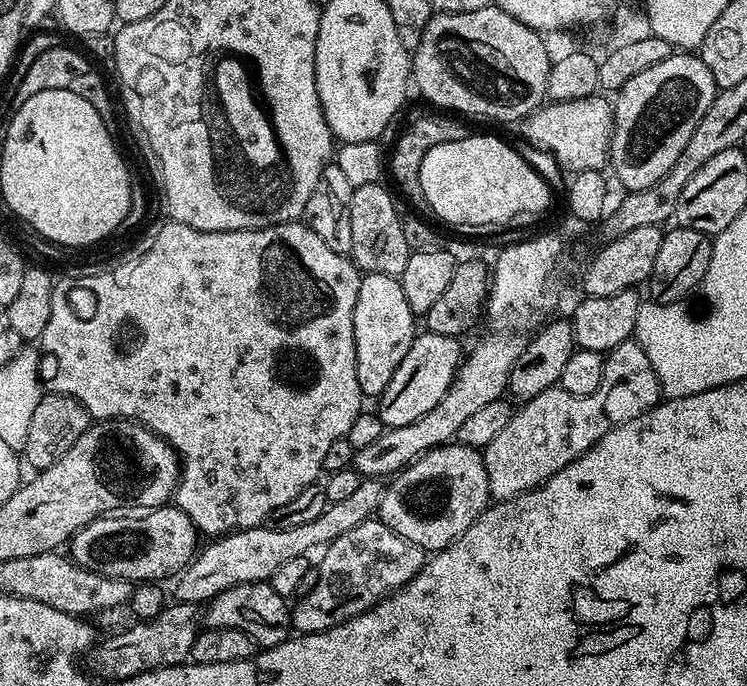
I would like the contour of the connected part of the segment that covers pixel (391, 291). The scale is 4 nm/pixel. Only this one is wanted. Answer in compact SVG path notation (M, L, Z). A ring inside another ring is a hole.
M369 272L361 279L358 302L354 306L354 346L358 386L365 397L378 398L390 386L394 370L398 370L402 358L406 358L406 350L416 340L416 323L418 317L410 310L397 277Z

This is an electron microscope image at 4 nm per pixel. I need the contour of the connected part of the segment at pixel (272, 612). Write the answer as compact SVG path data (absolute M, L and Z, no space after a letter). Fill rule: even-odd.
M267 580L262 582L242 582L238 586L230 586L230 590L222 590L213 600L202 608L202 624L204 628L234 628L242 630L261 649L273 648L287 640L293 631L292 609L289 601L278 590L272 588Z

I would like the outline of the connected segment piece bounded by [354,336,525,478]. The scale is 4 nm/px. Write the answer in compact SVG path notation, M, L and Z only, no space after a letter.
M516 336L482 337L473 346L472 353L469 356L467 353L466 359L456 369L456 376L442 402L438 402L434 410L418 418L418 422L410 426L387 429L373 445L356 450L355 470L364 478L388 478L407 468L417 456L447 445L455 437L458 426L462 426L462 422L466 422L470 414L476 413L489 402L501 399L508 392L508 379L518 358L524 353L524 345L525 341Z

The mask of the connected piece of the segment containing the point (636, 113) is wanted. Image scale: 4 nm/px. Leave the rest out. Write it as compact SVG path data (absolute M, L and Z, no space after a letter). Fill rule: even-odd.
M673 54L667 56L662 62L658 62L658 66L650 66L650 70L642 70L642 74L637 74L634 78L630 78L630 82L626 82L626 86L622 86L622 90L615 93L614 107L612 109L612 141L608 147L608 158L610 169L612 168L613 174L620 179L620 184L624 187L624 190L628 192L646 190L650 186L657 184L672 169L674 162L678 162L682 150L686 150L686 142L690 142L690 134L694 134L694 126L698 126L698 122L702 122L702 114L706 114L706 110L710 110L710 102L714 102L717 91L718 89L710 70L706 70L706 62L702 62L699 55Z

